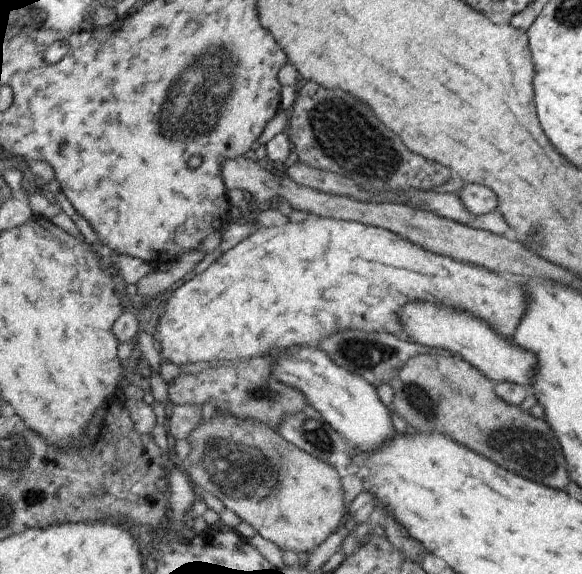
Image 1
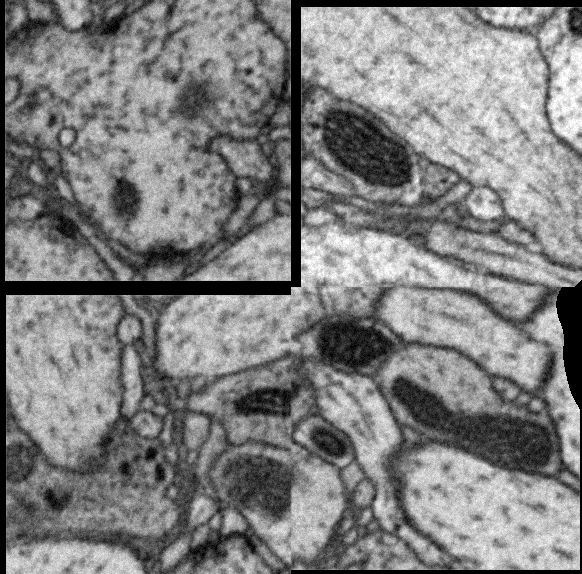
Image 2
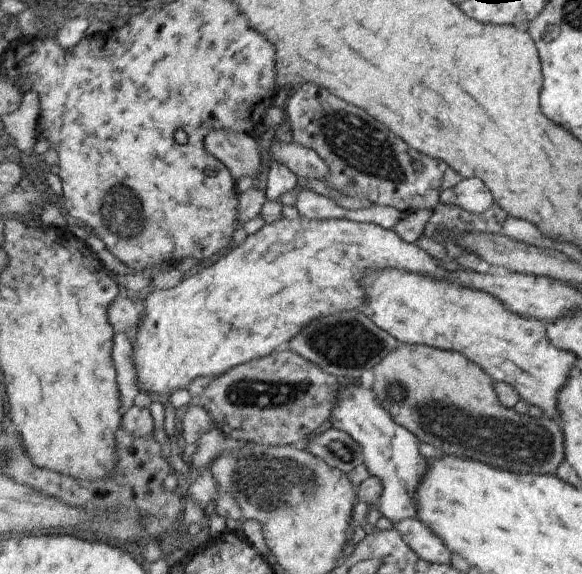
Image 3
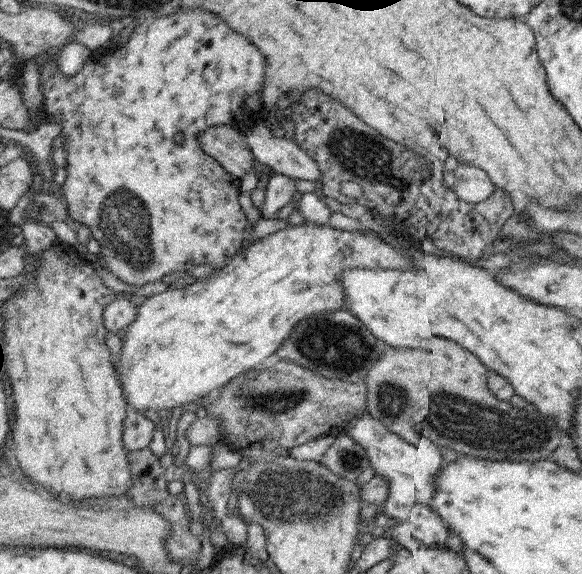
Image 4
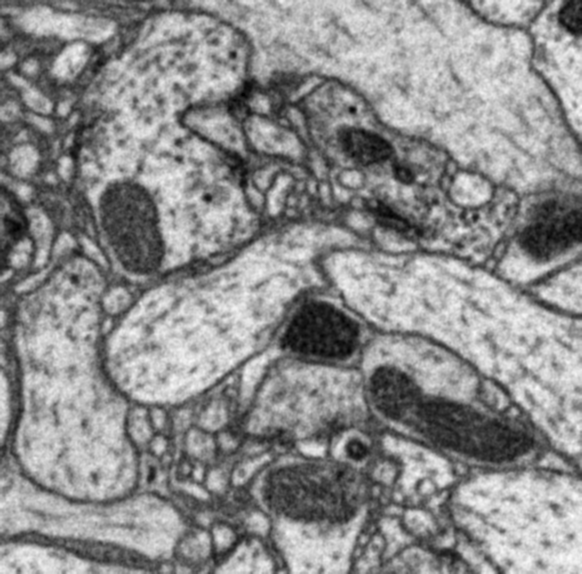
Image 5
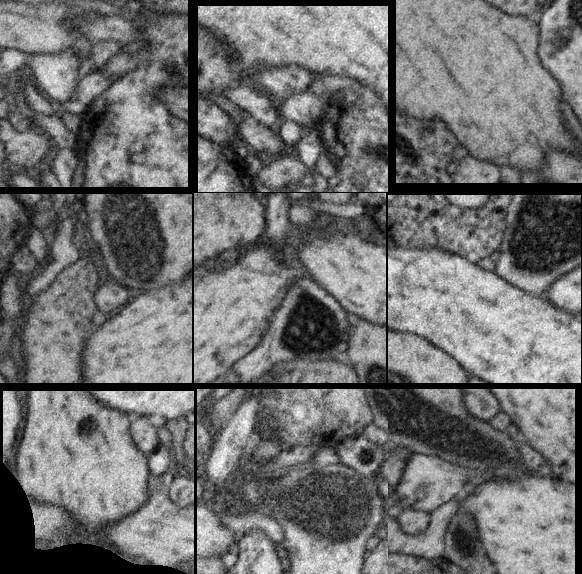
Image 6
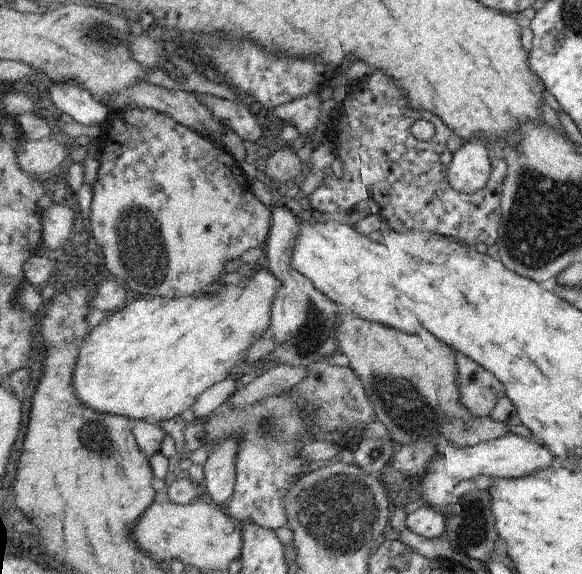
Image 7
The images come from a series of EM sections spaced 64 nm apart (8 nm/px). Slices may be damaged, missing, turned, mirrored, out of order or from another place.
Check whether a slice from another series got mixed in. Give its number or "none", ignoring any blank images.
none

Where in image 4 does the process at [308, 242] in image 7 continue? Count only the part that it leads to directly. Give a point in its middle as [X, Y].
[533, 346]

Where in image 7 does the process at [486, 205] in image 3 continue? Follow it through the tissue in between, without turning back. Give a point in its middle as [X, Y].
[470, 170]

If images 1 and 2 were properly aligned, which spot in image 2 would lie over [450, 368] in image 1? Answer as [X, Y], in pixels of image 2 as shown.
[447, 364]

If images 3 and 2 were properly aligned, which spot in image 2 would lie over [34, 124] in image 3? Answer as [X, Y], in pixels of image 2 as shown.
[38, 118]

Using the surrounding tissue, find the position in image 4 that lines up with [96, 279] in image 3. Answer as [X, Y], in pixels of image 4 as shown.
[96, 287]

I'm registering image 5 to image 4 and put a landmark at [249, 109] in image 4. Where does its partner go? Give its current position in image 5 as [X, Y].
[249, 101]

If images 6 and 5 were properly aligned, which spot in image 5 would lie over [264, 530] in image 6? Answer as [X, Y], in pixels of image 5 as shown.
[262, 524]

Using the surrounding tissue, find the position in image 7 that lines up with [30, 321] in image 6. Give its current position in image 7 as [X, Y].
[34, 326]

